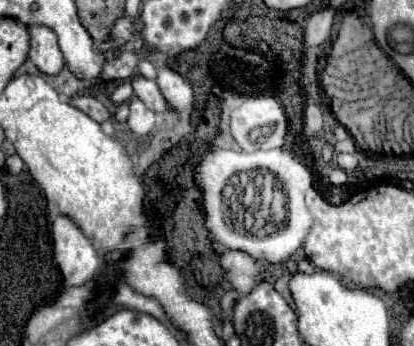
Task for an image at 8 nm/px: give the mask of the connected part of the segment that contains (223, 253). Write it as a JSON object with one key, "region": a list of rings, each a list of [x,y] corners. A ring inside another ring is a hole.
{"region":[[[217,248],[215,254],[217,254],[217,260],[219,260],[221,270],[225,272],[227,282],[239,294],[251,292],[251,288],[255,288],[255,284],[259,282],[259,274],[265,272],[245,252],[233,252],[233,250],[221,250],[221,248]]]}

